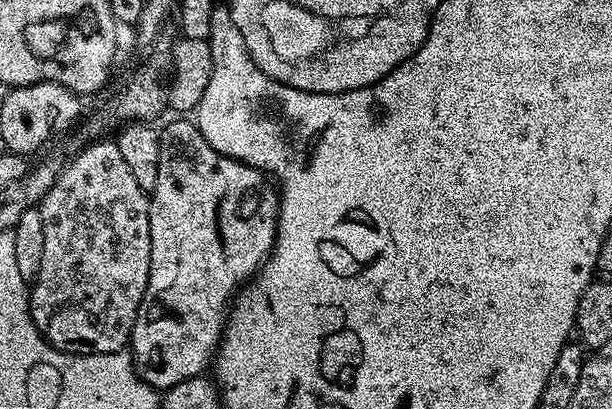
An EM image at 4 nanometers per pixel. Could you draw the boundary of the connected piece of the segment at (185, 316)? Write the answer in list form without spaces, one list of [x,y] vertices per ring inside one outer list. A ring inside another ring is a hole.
[[[175,116],[172,122],[167,122],[159,130],[159,143],[161,144],[161,160],[157,168],[157,184],[150,195],[149,236],[152,237],[152,259],[149,262],[148,287],[145,288],[144,298],[137,308],[136,322],[131,329],[129,353],[135,364],[135,372],[141,380],[145,380],[155,390],[160,392],[173,388],[173,384],[181,384],[190,378],[198,378],[203,370],[212,365],[219,339],[223,337],[223,328],[227,324],[227,315],[233,299],[241,287],[248,280],[255,277],[259,267],[266,262],[275,246],[275,229],[279,226],[279,196],[272,179],[263,171],[253,168],[244,162],[233,160],[205,140],[201,136],[198,126],[187,116]]]

